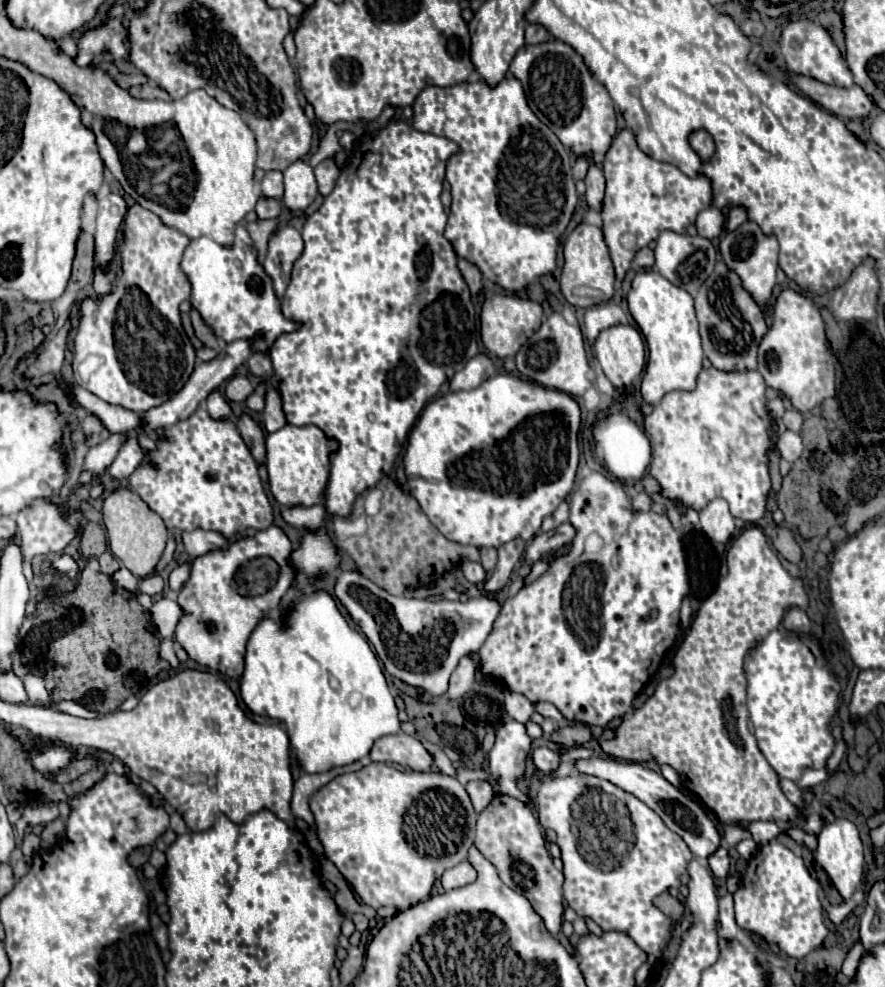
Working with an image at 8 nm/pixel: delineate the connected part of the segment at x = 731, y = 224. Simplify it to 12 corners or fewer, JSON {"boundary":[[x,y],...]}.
{"boundary":[[734,206],[728,212],[726,232],[734,232],[746,220],[746,210]]}

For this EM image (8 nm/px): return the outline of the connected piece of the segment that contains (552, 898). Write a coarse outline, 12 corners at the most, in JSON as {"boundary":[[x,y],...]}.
{"boundary":[[516,798],[478,816],[476,848],[558,936],[564,874]]}

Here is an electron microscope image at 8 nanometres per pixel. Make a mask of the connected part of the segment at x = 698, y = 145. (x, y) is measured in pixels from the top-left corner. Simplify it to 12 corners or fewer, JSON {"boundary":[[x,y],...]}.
{"boundary":[[704,130],[692,132],[690,144],[700,158],[714,154],[712,136]]}

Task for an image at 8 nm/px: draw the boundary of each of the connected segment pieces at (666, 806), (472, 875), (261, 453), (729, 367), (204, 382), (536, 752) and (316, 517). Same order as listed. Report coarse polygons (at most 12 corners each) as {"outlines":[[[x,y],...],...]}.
{"outlines":[[[574,760],[582,774],[640,798],[710,858],[722,840],[698,802],[640,762]],[[462,862],[444,872],[444,890],[476,880],[472,864]],[[250,416],[238,420],[238,432],[260,466],[266,464],[262,428]],[[724,262],[696,294],[714,368],[748,372],[768,332]],[[244,340],[224,348],[192,372],[188,386],[156,410],[148,426],[172,426],[194,414],[252,348]],[[546,746],[532,750],[540,772],[556,770],[558,754]],[[326,504],[282,506],[286,524],[316,532],[324,520]]]}

